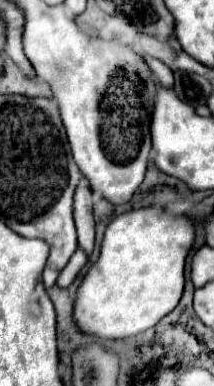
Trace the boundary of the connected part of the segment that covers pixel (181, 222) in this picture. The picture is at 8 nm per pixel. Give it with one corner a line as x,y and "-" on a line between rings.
159,208
131,210
117,216
105,230
101,252
83,276
75,294
73,322
83,334
91,334
99,340
121,340
137,336
153,328
163,316
167,316
179,302
185,286
185,258
193,244
195,230
187,216
165,214

